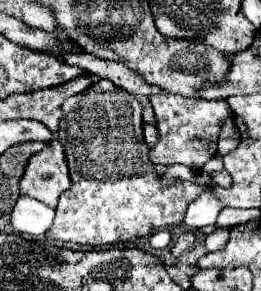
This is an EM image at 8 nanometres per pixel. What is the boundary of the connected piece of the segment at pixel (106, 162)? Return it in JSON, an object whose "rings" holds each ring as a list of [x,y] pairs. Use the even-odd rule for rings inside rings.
{"rings":[[[97,79],[89,89],[63,103],[59,129],[63,129],[71,189],[59,197],[55,221],[45,233],[47,239],[91,247],[131,245],[155,231],[181,225],[187,205],[205,191],[191,181],[163,185],[143,139],[141,105],[125,101],[123,89],[107,79]]]}

